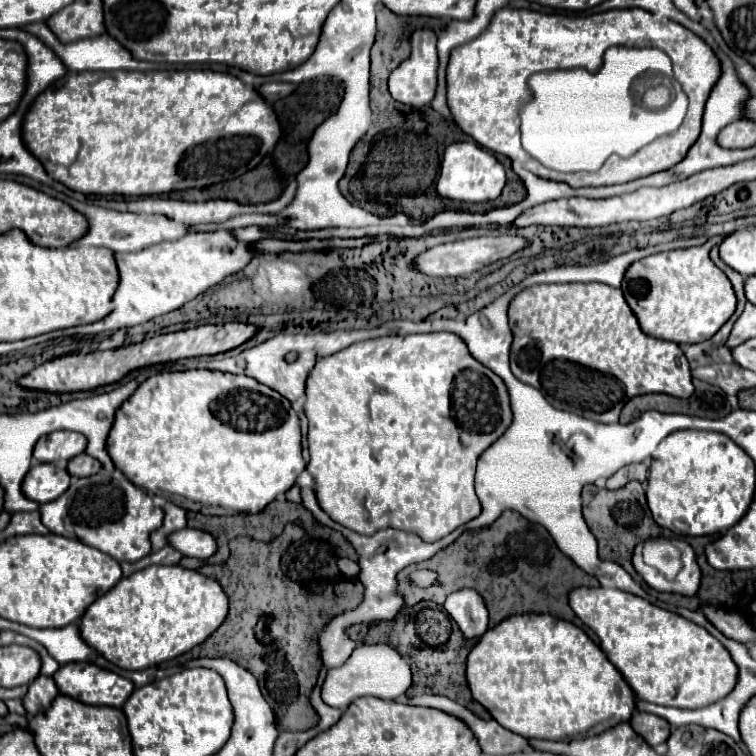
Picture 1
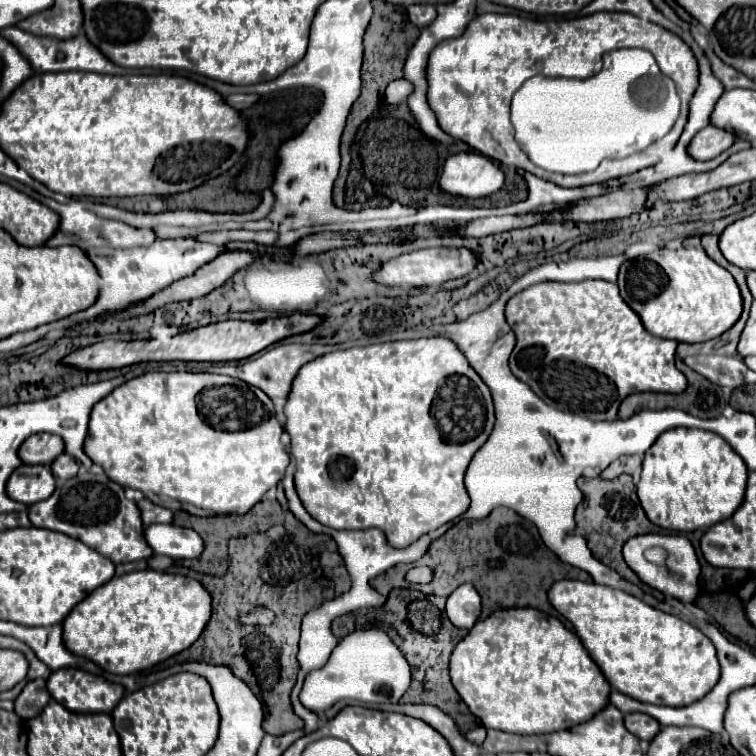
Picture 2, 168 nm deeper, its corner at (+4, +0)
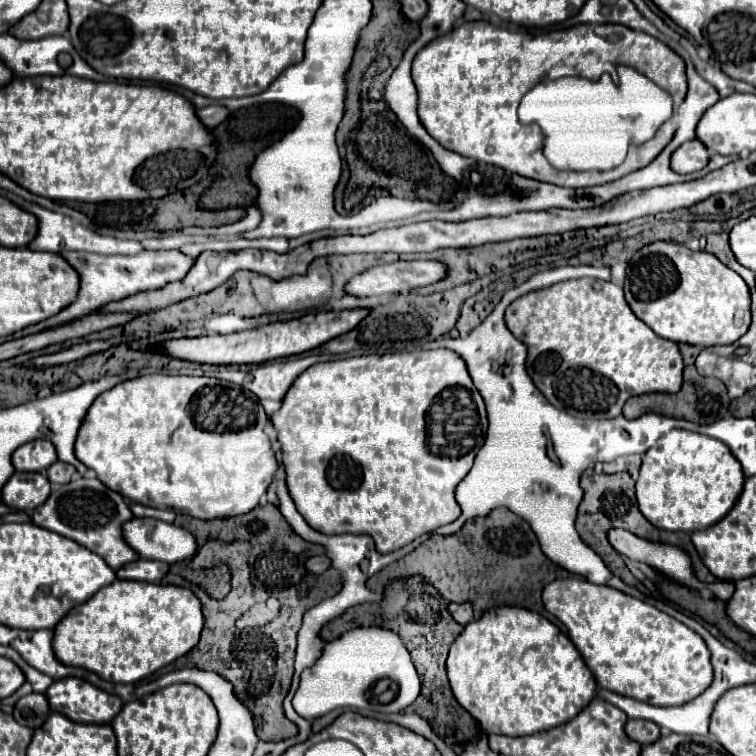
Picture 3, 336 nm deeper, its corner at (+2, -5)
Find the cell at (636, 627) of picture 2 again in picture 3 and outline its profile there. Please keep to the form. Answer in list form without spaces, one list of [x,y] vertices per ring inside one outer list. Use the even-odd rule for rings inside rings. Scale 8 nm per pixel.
[[[568,577],[548,583],[542,591],[542,601],[546,611],[560,619],[560,623],[564,623],[568,629],[568,637],[580,651],[586,667],[592,671],[598,689],[608,689],[624,697],[666,707],[698,697],[710,685],[710,679],[714,679],[710,651],[704,639],[684,623],[636,597],[630,597],[608,585],[594,585],[586,579]]]

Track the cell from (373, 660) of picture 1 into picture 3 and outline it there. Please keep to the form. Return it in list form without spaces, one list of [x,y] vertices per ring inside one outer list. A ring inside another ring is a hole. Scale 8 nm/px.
[[[358,627],[328,641],[318,661],[302,671],[292,707],[300,717],[314,721],[338,707],[398,713],[412,705],[418,695],[420,677],[400,637],[382,627]]]

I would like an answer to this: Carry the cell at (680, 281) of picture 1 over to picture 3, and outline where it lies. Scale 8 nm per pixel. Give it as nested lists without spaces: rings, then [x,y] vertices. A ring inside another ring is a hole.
[[[656,241],[638,251],[626,269],[624,281],[626,303],[638,319],[642,319],[654,333],[676,343],[690,345],[732,345],[750,327],[750,291],[744,279],[726,267],[718,257],[706,251],[690,251],[676,241]]]

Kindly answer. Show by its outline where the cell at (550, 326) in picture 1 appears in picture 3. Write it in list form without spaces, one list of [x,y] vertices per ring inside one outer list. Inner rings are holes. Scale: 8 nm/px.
[[[588,277],[574,279],[574,281],[562,281],[562,283],[558,283],[558,285],[552,285],[552,287],[546,287],[546,289],[538,289],[538,291],[532,291],[532,293],[526,293],[526,295],[518,297],[518,299],[506,309],[506,325],[508,325],[508,329],[512,331],[512,335],[516,335],[516,337],[528,347],[528,361],[526,361],[526,365],[528,365],[528,373],[532,375],[536,387],[546,395],[546,399],[548,399],[554,407],[558,407],[558,409],[574,415],[574,417],[582,417],[582,419],[612,419],[612,417],[618,417],[618,415],[622,413],[624,403],[626,403],[630,397],[634,397],[634,395],[658,393],[658,391],[660,391],[660,393],[676,393],[676,391],[680,389],[680,385],[682,385],[682,367],[684,367],[684,365],[682,365],[682,355],[680,355],[680,351],[678,351],[678,345],[676,345],[674,341],[668,341],[668,339],[658,337],[646,323],[642,323],[642,321],[632,313],[632,309],[630,309],[628,303],[624,301],[622,287],[614,285],[612,281],[604,281],[604,283],[602,283],[602,289],[596,291],[596,289],[592,287],[592,283],[594,283],[594,281],[588,279]]]

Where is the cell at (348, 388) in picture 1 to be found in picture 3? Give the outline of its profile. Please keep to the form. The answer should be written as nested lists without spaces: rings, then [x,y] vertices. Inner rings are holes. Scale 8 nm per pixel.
[[[450,349],[416,351],[416,353],[362,355],[362,357],[342,359],[342,361],[318,363],[314,367],[308,367],[290,385],[290,391],[282,399],[282,407],[278,411],[274,411],[270,419],[272,419],[272,425],[278,431],[278,443],[282,445],[282,465],[284,465],[284,471],[286,471],[286,487],[288,487],[290,497],[294,499],[298,511],[302,511],[302,517],[306,519],[306,523],[310,523],[310,527],[314,527],[316,531],[322,531],[326,535],[366,533],[366,535],[370,535],[376,541],[376,551],[378,553],[396,551],[398,547],[404,547],[406,543],[412,543],[416,537],[420,537],[424,533],[432,533],[434,529],[458,519],[460,507],[458,507],[458,503],[454,499],[454,489],[466,477],[466,473],[470,471],[472,461],[474,461],[480,445],[484,443],[486,429],[488,429],[484,401],[482,401],[480,393],[476,391],[464,361],[460,359],[460,355],[452,353]]]

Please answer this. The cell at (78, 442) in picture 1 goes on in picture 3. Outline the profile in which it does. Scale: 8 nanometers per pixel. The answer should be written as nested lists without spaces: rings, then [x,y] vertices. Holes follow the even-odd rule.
[[[36,439],[18,447],[12,455],[12,465],[16,471],[44,471],[56,463],[56,449],[46,439]]]

